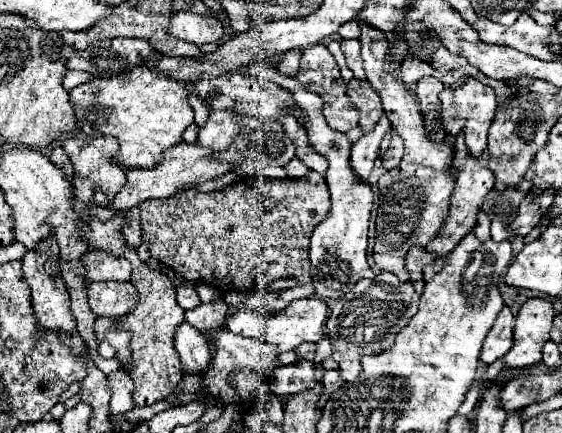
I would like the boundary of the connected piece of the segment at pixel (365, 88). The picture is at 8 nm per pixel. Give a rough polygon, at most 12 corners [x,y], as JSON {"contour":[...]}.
{"contour":[[351,80],[349,100],[361,112],[363,134],[379,122],[381,98],[369,82]]}

